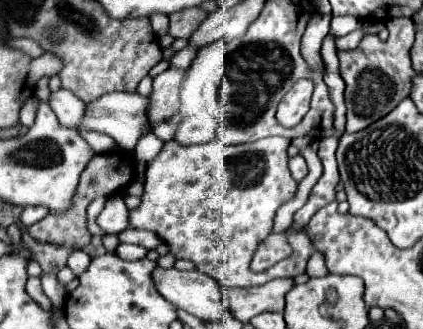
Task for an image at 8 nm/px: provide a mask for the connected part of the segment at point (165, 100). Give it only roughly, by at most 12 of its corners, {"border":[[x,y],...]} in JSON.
{"border":[[169,69],[153,79],[147,125],[179,111],[185,71]]}

